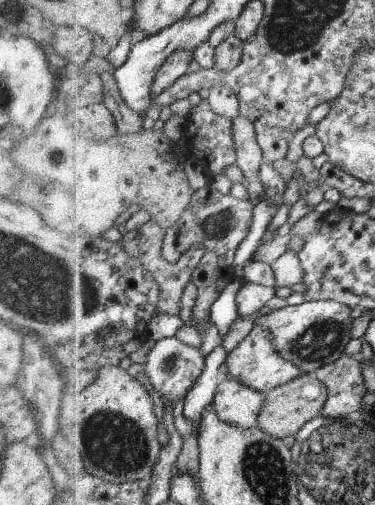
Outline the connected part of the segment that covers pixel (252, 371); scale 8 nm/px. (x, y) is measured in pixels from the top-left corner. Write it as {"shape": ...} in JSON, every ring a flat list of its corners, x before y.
{"shape":[[265,326,257,327,247,336,247,339,236,347,228,357,228,375,236,377,245,385,267,394,274,389,297,379,304,371,293,362,287,361,277,351,272,331]]}

